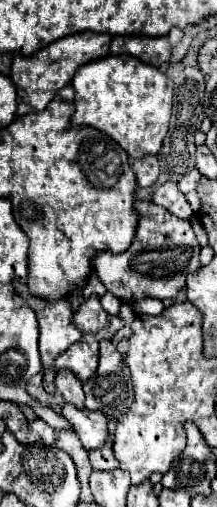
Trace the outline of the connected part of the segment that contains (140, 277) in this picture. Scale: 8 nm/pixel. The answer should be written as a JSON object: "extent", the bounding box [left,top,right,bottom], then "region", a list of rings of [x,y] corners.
{"extent":[93,201,201,303],"region":[[[135,201],[135,209],[139,211],[135,241],[125,253],[99,253],[93,261],[97,277],[107,287],[107,291],[123,303],[135,303],[145,297],[173,299],[185,287],[187,275],[201,267],[199,241],[191,229],[191,223],[187,219],[175,217],[167,209],[151,201]]]}

